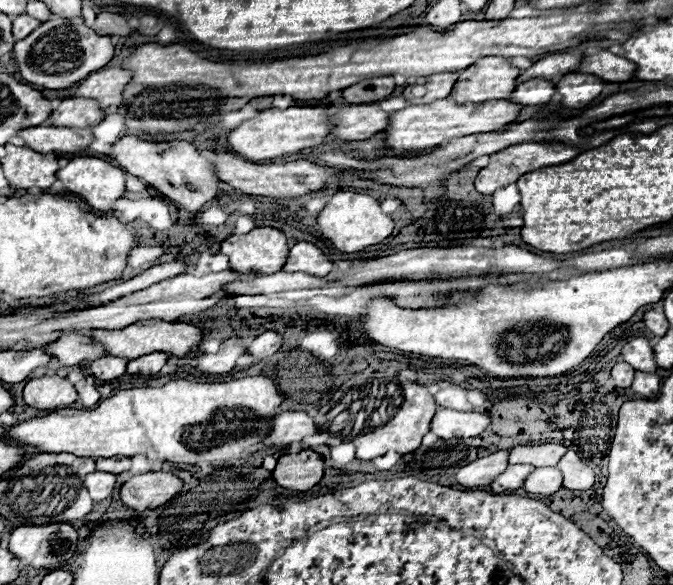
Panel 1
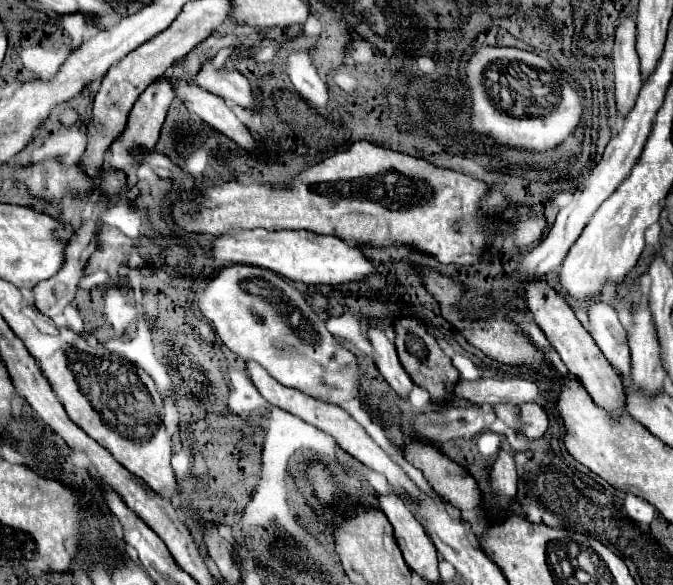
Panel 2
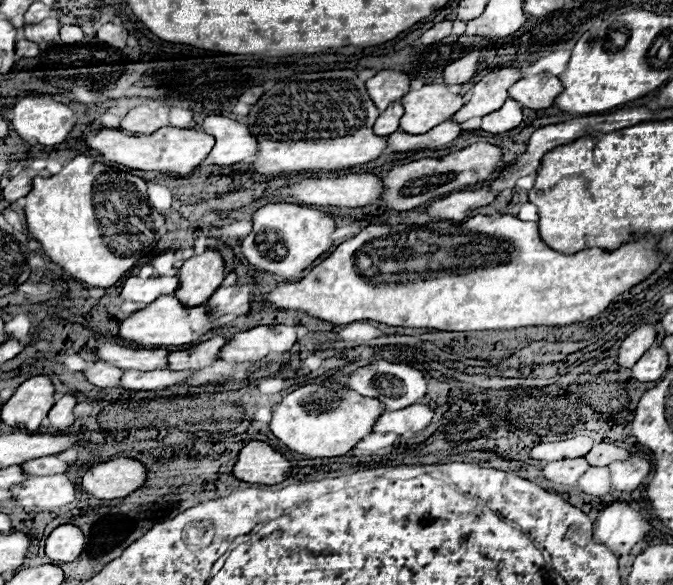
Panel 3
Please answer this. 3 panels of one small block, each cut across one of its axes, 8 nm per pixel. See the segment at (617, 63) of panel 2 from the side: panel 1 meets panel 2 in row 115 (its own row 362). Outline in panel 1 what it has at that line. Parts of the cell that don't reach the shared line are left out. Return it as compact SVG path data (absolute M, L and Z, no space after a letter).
M618 362L614 368L612 368L612 380L618 388L630 388L632 384L632 378L634 378L634 368L628 366L626 362Z

